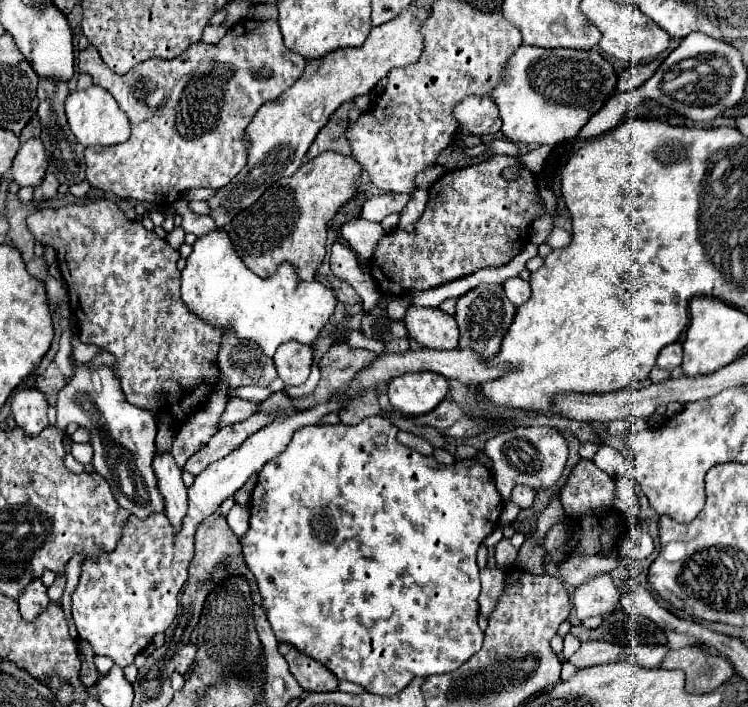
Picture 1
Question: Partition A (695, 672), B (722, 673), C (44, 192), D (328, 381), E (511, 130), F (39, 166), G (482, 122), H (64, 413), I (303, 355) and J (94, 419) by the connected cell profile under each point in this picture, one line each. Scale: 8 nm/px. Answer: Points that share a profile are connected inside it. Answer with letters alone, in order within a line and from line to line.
A B
C
D
E
F
G
H J
I

